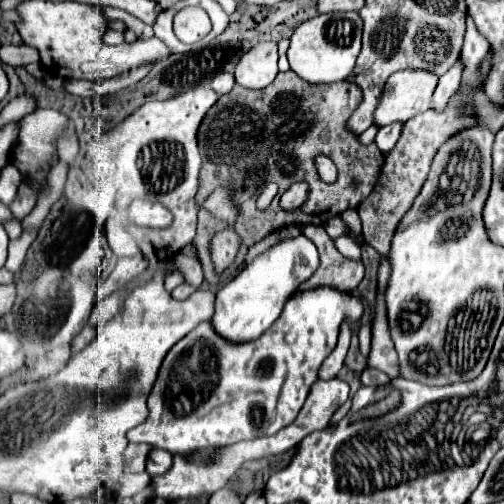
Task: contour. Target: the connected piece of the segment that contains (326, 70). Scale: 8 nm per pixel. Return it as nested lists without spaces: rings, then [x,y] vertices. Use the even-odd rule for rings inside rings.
[[[330,12],[318,14],[306,22],[302,22],[292,38],[288,48],[288,62],[290,68],[310,84],[332,84],[346,80],[360,54],[362,46],[362,18],[358,12]]]

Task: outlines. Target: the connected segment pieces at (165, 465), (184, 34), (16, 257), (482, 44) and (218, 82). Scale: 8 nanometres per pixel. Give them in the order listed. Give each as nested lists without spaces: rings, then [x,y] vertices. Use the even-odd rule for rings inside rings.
[[[154,448],[154,450],[150,452],[150,456],[148,456],[146,472],[148,472],[150,476],[162,476],[162,474],[166,474],[166,472],[172,468],[172,460],[174,460],[174,456],[172,456],[170,452]]]
[[[184,8],[174,16],[174,28],[182,42],[194,44],[210,32],[210,20],[202,8]]]
[[[22,232],[22,236],[20,236],[18,240],[12,240],[12,242],[10,242],[10,246],[8,246],[8,260],[6,260],[6,268],[8,268],[10,272],[18,272],[18,270],[20,270],[20,266],[24,264],[28,246],[32,244],[34,238],[36,238],[36,234]]]
[[[466,16],[466,36],[464,36],[464,48],[462,48],[462,58],[464,58],[464,72],[462,72],[462,84],[474,84],[478,80],[478,64],[486,56],[490,44],[488,40],[478,32],[472,16]]]
[[[218,72],[214,78],[212,78],[212,90],[216,94],[228,94],[230,90],[234,88],[234,76],[229,72]]]

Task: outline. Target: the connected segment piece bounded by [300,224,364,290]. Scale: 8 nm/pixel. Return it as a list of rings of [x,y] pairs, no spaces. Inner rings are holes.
[[[314,224],[302,226],[302,234],[308,236],[318,252],[320,252],[320,268],[316,270],[316,274],[312,276],[312,280],[306,280],[300,290],[308,290],[308,288],[318,288],[318,286],[332,286],[338,290],[354,290],[362,276],[364,276],[364,266],[362,262],[354,262],[348,260],[346,256],[342,256],[336,246],[334,240],[326,234],[324,228],[318,228]]]

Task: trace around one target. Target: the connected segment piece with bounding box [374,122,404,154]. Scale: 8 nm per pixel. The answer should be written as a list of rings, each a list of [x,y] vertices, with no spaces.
[[[396,122],[396,124],[382,126],[382,128],[378,130],[374,142],[378,144],[378,148],[380,148],[384,154],[388,154],[388,152],[396,146],[396,142],[398,142],[398,138],[400,138],[400,132],[402,132],[402,126],[404,126],[404,122]]]

